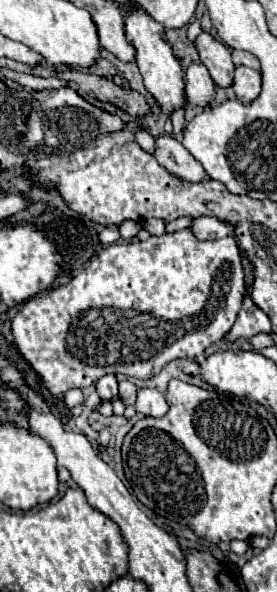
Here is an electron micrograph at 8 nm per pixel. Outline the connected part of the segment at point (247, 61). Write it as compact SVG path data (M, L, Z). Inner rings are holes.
M233 50L233 64L235 66L251 66L251 68L259 70L259 60L253 54L243 52L243 50Z

